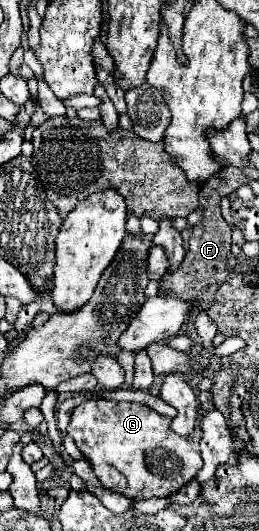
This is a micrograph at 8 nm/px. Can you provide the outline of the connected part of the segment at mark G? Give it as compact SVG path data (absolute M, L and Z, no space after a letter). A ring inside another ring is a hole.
M85 400L73 410L67 434L91 462L95 476L105 488L131 500L167 498L191 482L203 466L199 454L199 426L195 426L197 430L191 438L179 438L169 422L171 418L157 414L145 404ZM105 466L113 466L115 470L105 470Z

